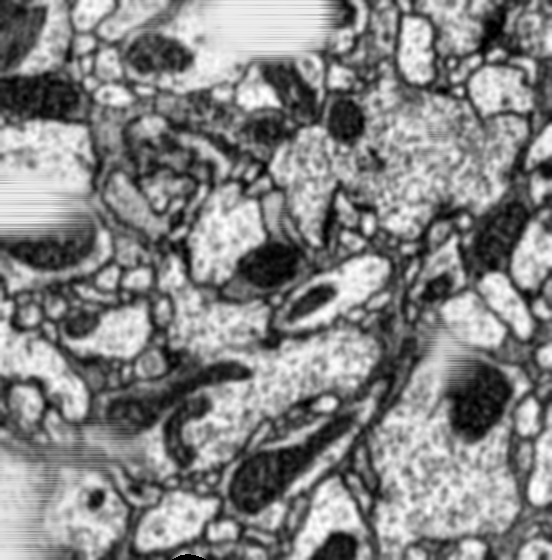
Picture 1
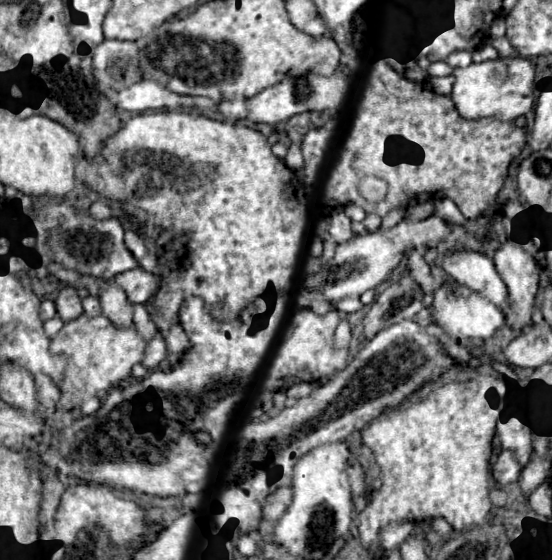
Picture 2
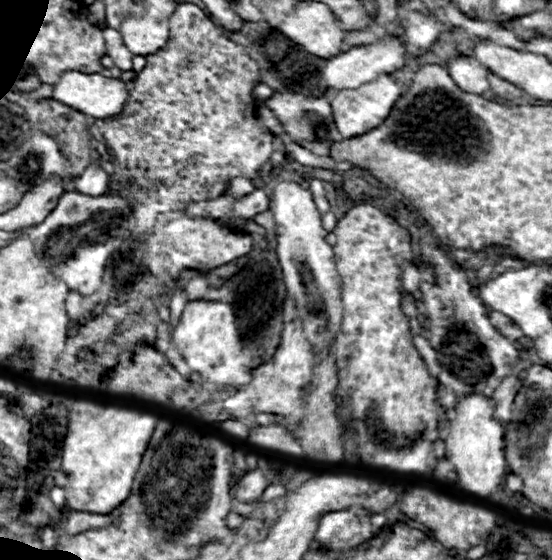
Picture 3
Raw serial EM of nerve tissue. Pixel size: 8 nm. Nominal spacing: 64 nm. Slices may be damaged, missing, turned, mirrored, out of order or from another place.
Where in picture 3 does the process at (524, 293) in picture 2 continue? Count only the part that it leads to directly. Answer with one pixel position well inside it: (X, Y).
(311, 22)

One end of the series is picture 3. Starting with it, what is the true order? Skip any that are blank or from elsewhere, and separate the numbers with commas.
3, 1, 2

